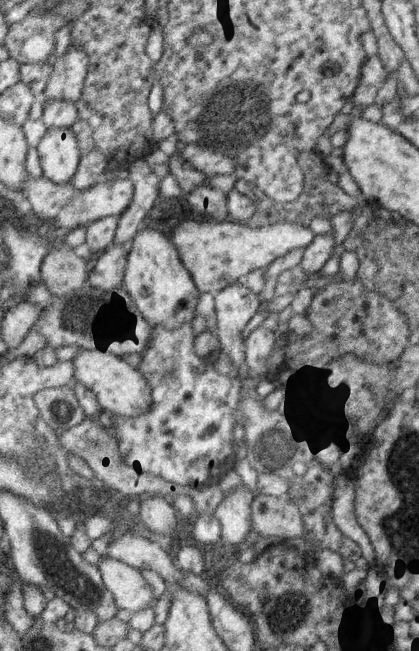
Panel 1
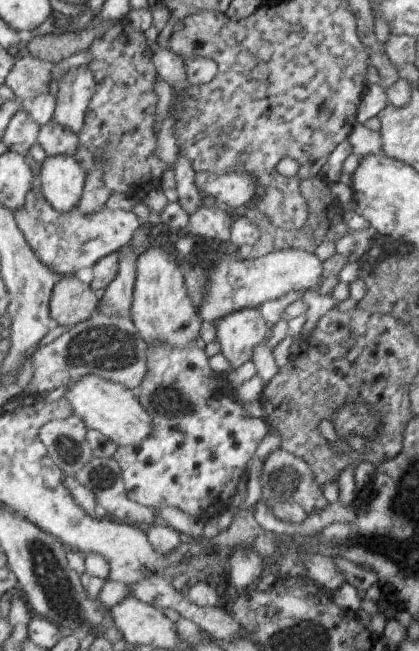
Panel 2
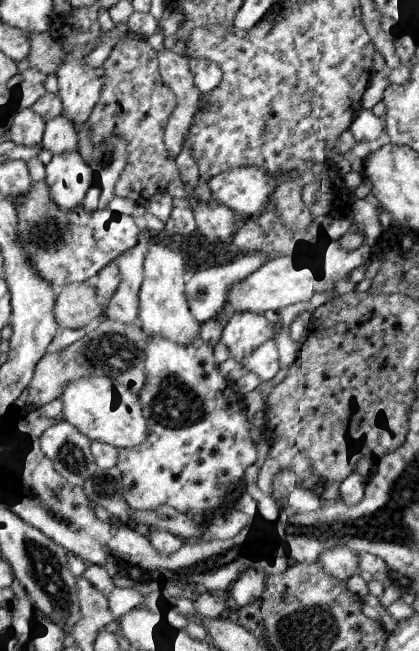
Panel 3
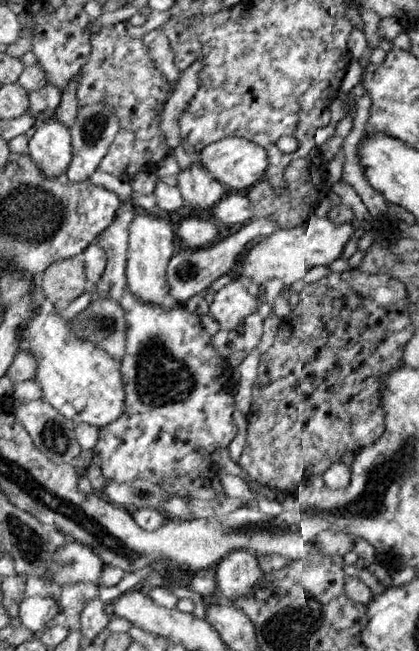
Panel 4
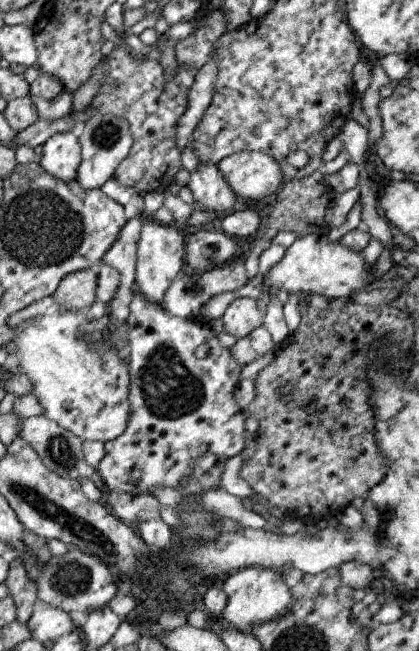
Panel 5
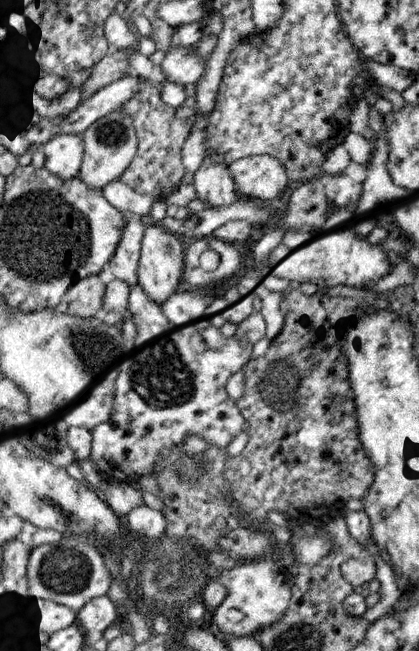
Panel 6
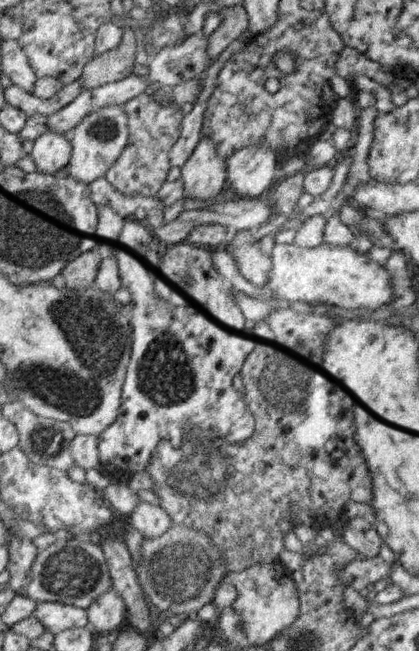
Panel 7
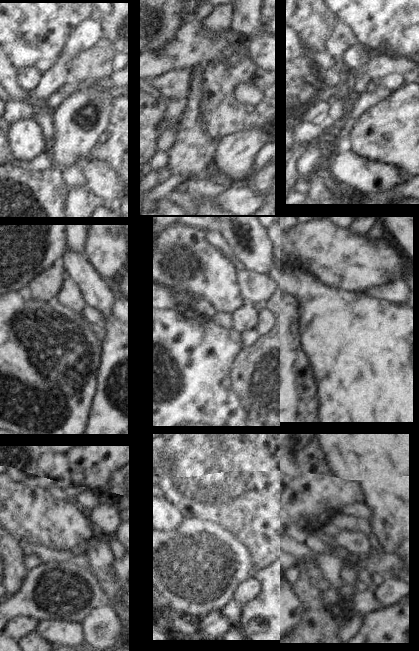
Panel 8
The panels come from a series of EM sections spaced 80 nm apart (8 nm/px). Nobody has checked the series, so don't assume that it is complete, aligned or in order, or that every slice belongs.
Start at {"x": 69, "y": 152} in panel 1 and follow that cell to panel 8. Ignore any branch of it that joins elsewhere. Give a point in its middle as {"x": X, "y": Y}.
{"x": 25, "y": 141}

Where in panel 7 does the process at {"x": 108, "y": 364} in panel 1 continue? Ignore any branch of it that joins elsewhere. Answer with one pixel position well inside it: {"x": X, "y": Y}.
{"x": 67, "y": 352}

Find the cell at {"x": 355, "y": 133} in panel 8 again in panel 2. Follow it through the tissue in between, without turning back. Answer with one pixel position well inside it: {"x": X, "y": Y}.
{"x": 405, "y": 136}

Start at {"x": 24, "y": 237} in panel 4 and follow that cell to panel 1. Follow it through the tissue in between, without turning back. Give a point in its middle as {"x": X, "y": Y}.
{"x": 62, "y": 204}

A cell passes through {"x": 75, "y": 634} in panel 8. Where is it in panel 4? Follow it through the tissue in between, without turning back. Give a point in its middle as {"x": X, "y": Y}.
{"x": 34, "y": 613}

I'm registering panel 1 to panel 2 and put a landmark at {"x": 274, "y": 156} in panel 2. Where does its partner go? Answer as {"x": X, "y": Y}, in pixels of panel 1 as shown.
{"x": 270, "y": 124}

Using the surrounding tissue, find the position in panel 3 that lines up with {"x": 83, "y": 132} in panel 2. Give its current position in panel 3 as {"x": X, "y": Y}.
{"x": 88, "y": 139}

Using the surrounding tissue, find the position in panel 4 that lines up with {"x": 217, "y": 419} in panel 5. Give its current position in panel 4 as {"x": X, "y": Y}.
{"x": 207, "y": 403}

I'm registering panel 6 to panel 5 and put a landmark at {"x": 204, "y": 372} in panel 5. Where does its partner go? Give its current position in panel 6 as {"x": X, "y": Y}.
{"x": 200, "y": 365}

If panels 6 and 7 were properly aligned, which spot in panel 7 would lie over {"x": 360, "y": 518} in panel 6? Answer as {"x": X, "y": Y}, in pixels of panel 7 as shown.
{"x": 366, "y": 519}

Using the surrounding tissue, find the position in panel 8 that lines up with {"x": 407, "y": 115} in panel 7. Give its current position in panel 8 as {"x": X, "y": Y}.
{"x": 407, "y": 94}

